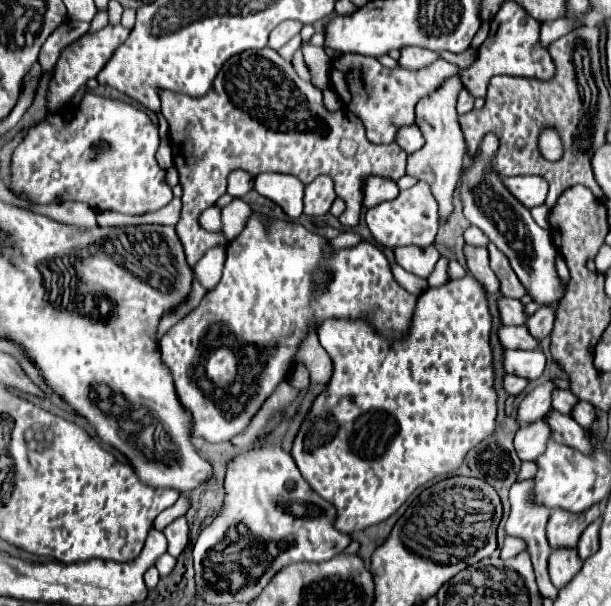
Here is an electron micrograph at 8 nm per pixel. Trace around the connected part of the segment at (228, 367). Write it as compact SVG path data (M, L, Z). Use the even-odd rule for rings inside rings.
M254 212L242 230L226 248L226 264L216 288L206 292L198 308L186 314L174 328L170 328L160 340L162 362L168 366L178 402L192 414L194 442L224 442L246 428L250 418L258 412L262 402L276 390L284 376L292 368L292 356L296 354L310 318L314 326L330 316L338 318L368 318L374 328L384 336L404 336L412 320L416 296L406 292L390 272L386 256L370 242L360 242L354 248L338 250L328 256L328 240L306 230L300 224L268 218L268 226L262 222L262 214ZM320 266L334 270L334 280L326 292L316 290L312 274Z

